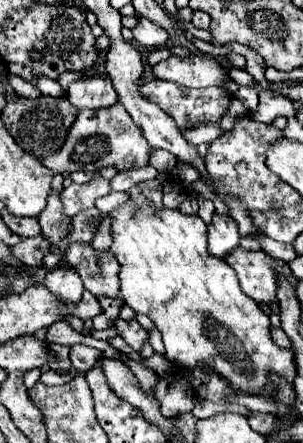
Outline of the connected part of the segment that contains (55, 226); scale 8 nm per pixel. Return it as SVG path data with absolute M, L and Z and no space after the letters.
M49 194L45 210L39 214L41 234L45 238L51 238L51 250L55 250L57 242L67 234L71 218L63 214L63 204L59 200L59 194Z

